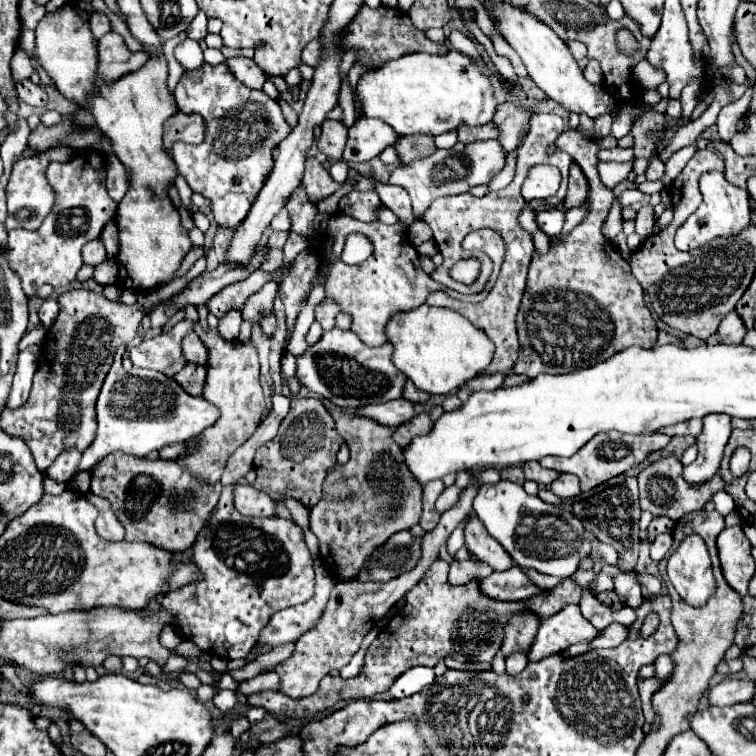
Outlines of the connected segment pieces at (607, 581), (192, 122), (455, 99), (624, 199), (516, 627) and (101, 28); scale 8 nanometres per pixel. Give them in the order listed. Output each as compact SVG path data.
M600 572L594 578L594 590L592 592L598 596L600 592L606 592L606 590L614 590L614 582L612 582L612 577Z
M176 112L164 124L164 148L170 150L172 142L200 144L204 140L204 120L200 114Z
M456 50L444 56L406 54L378 70L364 72L358 82L358 100L364 116L390 124L400 136L440 136L460 126L484 126L492 122L498 108L490 78Z
M627 189L619 196L621 208L629 206L632 203L645 199L645 194L638 189Z
M526 610L520 614L514 614L512 622L508 622L506 626L506 636L504 636L504 646L502 646L502 654L504 658L508 658L512 652L528 652L536 630L540 626L540 620L534 614L528 614Z
M94 12L92 18L90 18L90 30L92 30L92 36L94 36L96 40L100 40L106 32L110 32L112 28L110 28L110 20L106 18L106 14Z

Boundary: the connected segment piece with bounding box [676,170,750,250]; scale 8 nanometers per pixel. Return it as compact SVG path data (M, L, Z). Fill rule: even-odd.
M710 170L700 176L700 192L704 196L704 206L700 206L676 232L678 250L694 250L713 241L718 236L738 234L750 222L750 200L744 188L730 184L722 172Z

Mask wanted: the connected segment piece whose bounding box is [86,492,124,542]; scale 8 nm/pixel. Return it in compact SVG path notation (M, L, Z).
M90 492L90 496L86 496L88 502L92 502L96 508L98 508L98 518L96 518L96 530L98 534L104 538L104 540L124 540L124 528L120 526L118 518L112 514L110 506L108 506L108 500L104 498L98 498L96 494Z

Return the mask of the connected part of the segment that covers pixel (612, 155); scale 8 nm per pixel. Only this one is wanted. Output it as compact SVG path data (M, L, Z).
M614 148L614 150L600 150L598 158L602 162L610 160L610 162L628 162L634 156L632 148Z

